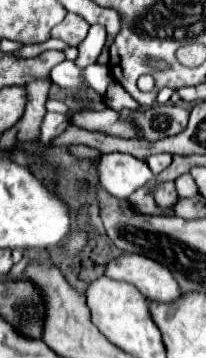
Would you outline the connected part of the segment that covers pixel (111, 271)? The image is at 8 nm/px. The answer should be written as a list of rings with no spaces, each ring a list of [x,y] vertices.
[[[122,254],[112,258],[106,264],[106,276],[112,280],[124,280],[136,286],[148,300],[172,302],[180,296],[180,288],[168,268],[156,264],[156,260],[148,260],[144,256],[128,256]]]

